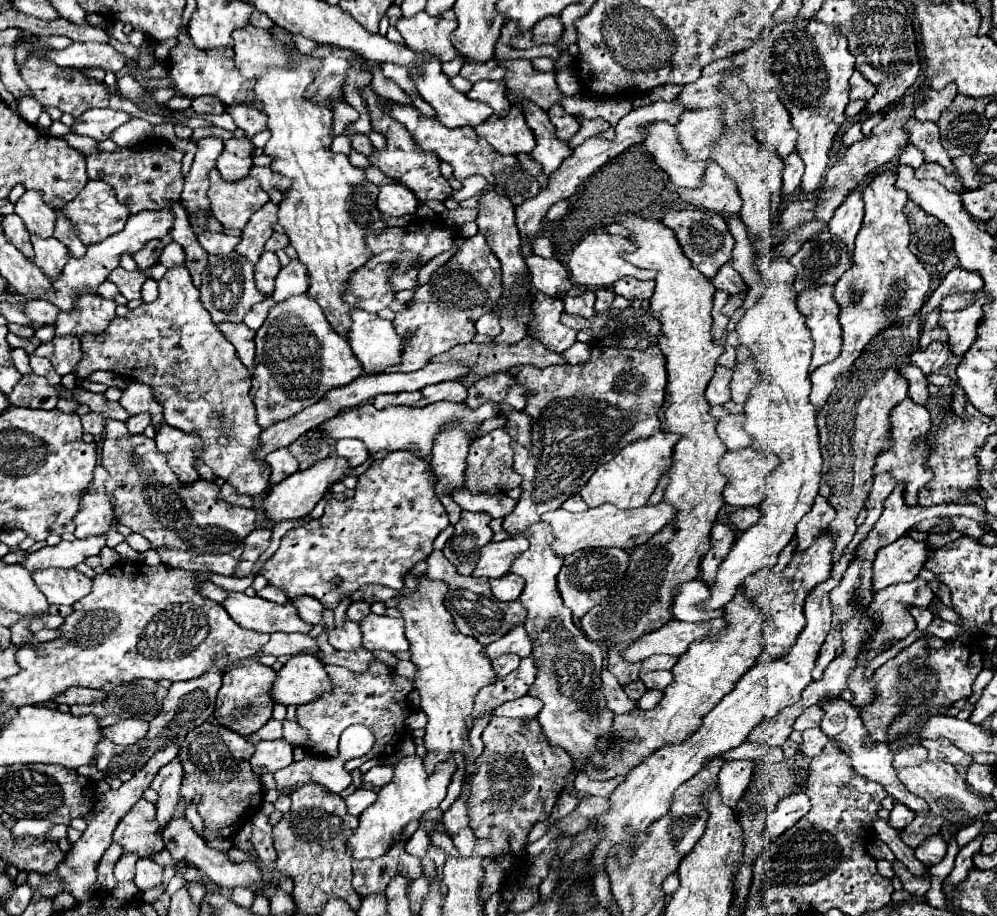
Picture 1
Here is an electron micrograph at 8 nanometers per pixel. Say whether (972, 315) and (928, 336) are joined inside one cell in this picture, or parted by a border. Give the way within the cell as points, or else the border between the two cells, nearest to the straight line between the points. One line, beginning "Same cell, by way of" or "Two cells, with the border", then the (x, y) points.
Two cells, with the border (941, 311), (941, 313), (939, 314), (939, 326), (949, 335), (948, 343)

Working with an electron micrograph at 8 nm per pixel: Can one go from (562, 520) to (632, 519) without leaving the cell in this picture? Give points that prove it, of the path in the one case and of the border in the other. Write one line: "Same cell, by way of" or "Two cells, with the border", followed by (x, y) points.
Same cell, by way of (597, 525)

